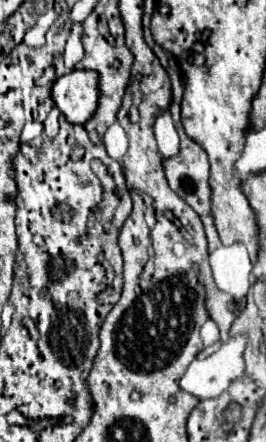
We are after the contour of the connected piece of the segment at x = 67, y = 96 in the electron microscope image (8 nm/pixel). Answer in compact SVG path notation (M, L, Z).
M74 69L62 75L52 87L52 97L70 123L86 123L94 115L100 99L98 73Z

